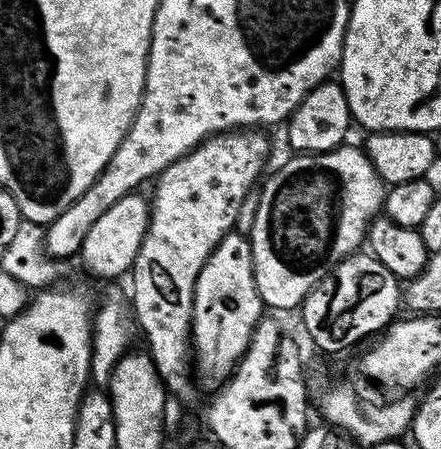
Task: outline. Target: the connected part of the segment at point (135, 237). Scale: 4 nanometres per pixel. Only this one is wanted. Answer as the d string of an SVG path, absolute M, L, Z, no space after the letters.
M138 192L125 194L100 216L100 220L92 224L84 236L80 258L96 277L118 280L125 270L127 273L133 267L150 223L150 202L142 199L140 195Z

